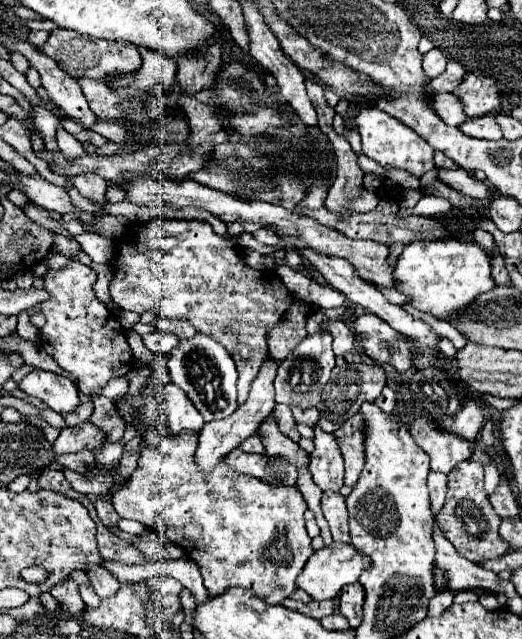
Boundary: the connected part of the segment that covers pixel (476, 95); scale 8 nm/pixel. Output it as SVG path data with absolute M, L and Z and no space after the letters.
M468 74L454 94L464 102L464 114L468 118L478 118L490 114L500 106L500 92L496 82L486 76Z

